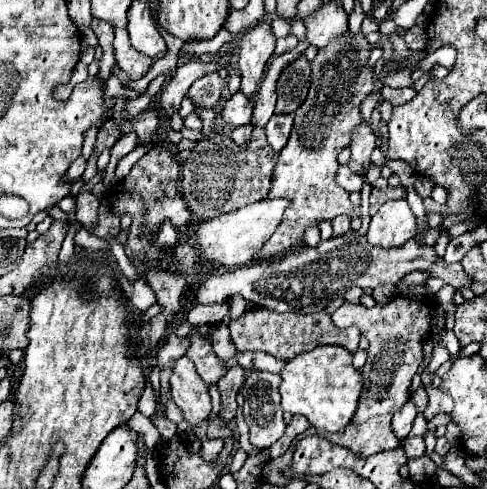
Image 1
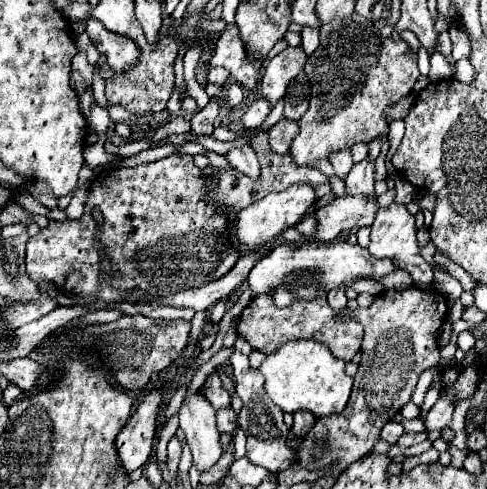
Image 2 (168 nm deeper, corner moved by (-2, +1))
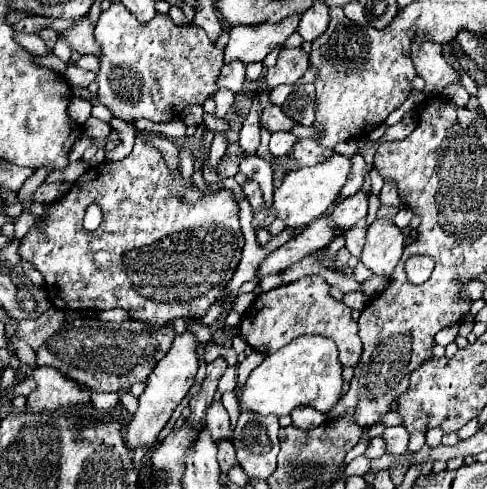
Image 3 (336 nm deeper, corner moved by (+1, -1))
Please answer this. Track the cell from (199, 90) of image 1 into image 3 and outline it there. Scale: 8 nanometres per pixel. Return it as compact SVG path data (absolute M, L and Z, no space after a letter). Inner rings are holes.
M232 61L232 63L226 63L220 71L220 79L218 79L218 89L230 89L234 93L238 93L244 85L244 73L246 73L246 67L244 63L240 61Z

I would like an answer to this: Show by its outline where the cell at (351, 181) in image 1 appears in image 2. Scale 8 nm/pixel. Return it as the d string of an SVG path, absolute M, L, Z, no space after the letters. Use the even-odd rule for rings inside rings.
M349 149L333 153L329 161L331 161L331 165L333 165L333 169L335 169L335 173L337 173L339 179L345 179L347 173L351 171L351 167L353 167L353 157L351 157Z

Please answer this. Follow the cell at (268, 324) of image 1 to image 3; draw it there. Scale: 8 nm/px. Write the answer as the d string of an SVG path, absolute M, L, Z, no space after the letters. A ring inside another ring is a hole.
M314 275L314 277L302 277L290 285L282 285L282 287L276 287L268 293L262 293L250 307L248 311L244 313L242 317L242 323L240 323L240 337L250 345L254 347L256 351L260 353L274 353L278 349L282 349L284 345L288 345L290 341L294 341L296 337L300 335L324 335L324 337L332 337L336 347L338 347L339 361L344 367L356 367L358 361L360 361L360 355L362 355L362 341L358 337L358 325L356 321L350 319L350 309L336 301L332 295L330 295L330 287L328 283L320 277L320 275Z

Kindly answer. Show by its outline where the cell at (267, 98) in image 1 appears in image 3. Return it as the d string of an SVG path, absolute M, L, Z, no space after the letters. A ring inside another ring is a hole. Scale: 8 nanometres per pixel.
M284 47L278 55L276 65L268 69L266 83L270 89L274 89L282 83L296 83L306 73L308 67L310 67L310 59L302 47L296 47L296 49Z

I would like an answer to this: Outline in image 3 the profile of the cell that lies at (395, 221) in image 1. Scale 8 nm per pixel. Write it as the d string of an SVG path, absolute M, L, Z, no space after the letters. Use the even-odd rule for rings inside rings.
M376 219L368 229L362 263L374 273L382 277L390 277L394 273L396 263L400 261L404 251L404 235L402 231L384 219Z

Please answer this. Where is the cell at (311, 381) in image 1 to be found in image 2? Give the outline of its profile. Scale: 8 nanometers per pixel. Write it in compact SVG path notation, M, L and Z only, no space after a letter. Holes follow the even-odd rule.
M313 339L285 343L277 353L267 355L259 371L263 373L265 389L277 407L289 413L305 409L317 419L341 413L353 387L353 377L345 373L345 361L333 357L327 345Z

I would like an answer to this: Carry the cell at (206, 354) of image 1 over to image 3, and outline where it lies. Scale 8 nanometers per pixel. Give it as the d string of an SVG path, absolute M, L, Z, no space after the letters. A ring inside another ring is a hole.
M214 401L212 407L206 413L206 429L212 435L212 441L218 445L220 441L228 439L232 441L232 429L230 429L230 417L220 401Z

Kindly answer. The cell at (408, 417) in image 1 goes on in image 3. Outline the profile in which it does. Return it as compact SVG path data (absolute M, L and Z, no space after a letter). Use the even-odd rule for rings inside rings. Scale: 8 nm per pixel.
M374 437L372 441L370 441L370 445L368 445L368 449L366 449L366 457L368 459L378 459L378 457L382 457L386 453L386 443L384 443L384 439L382 437Z

